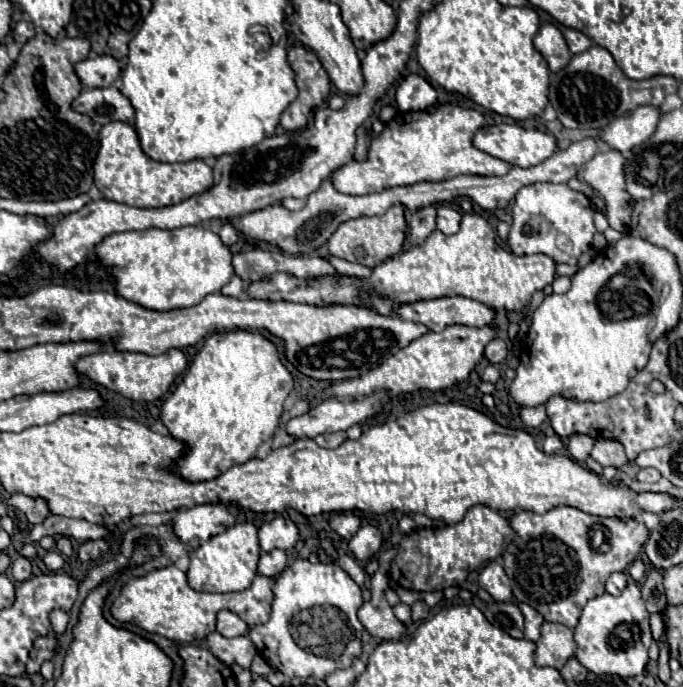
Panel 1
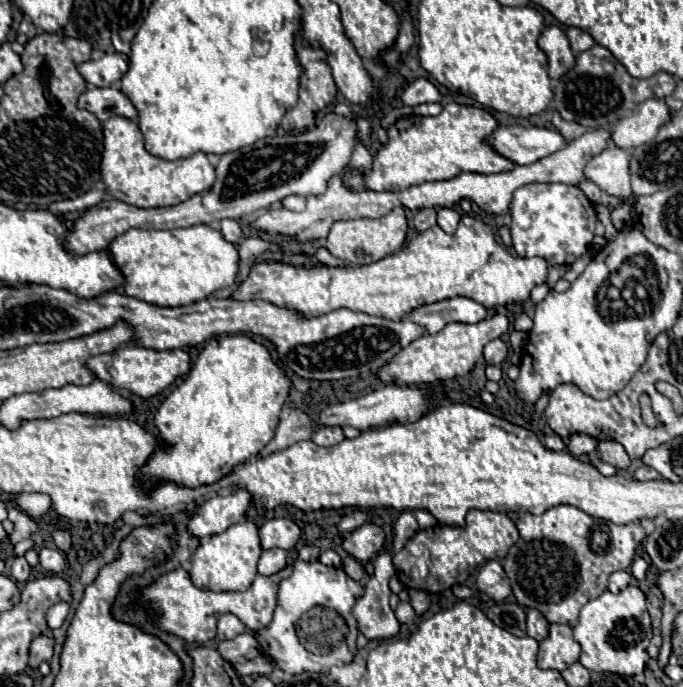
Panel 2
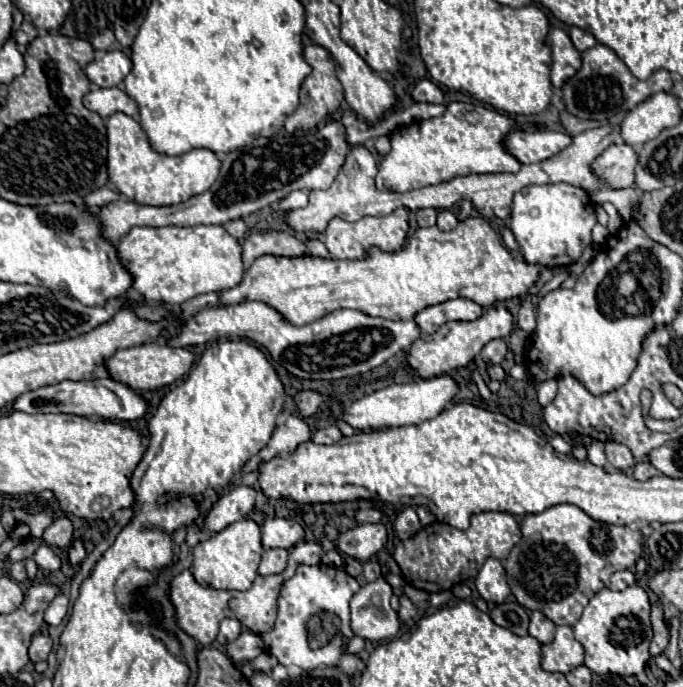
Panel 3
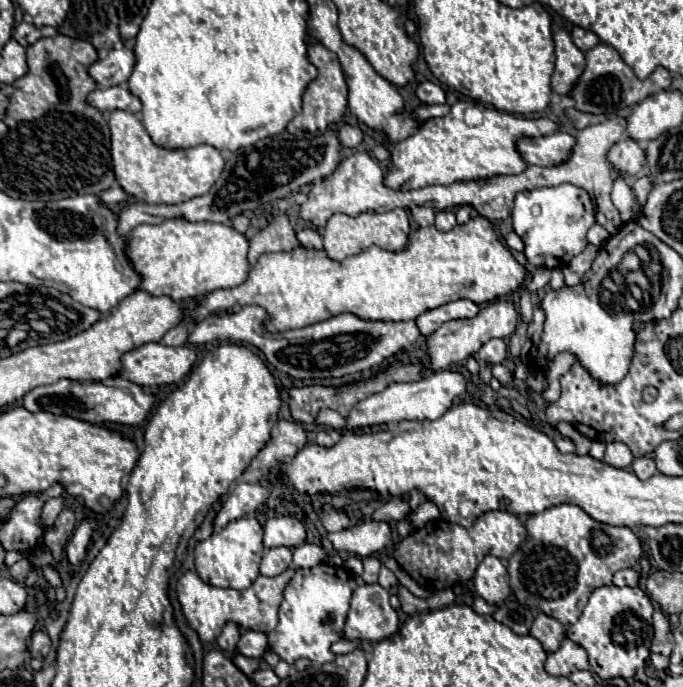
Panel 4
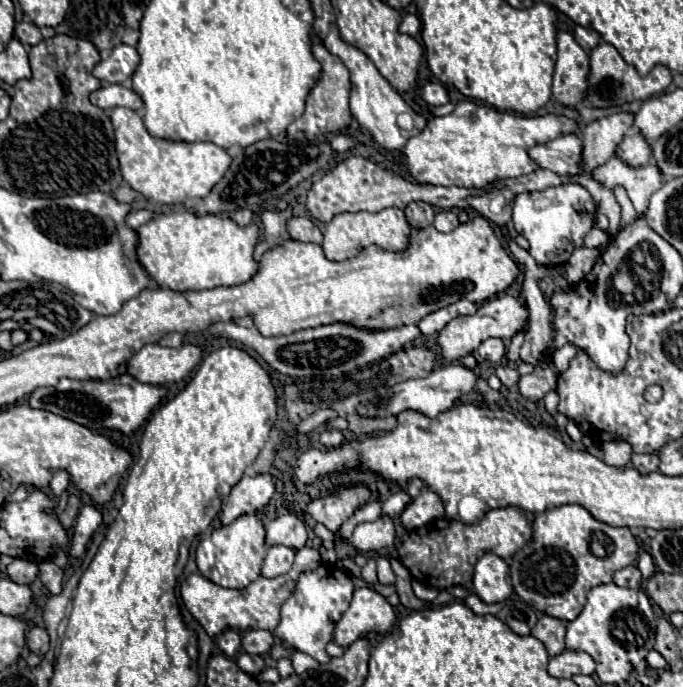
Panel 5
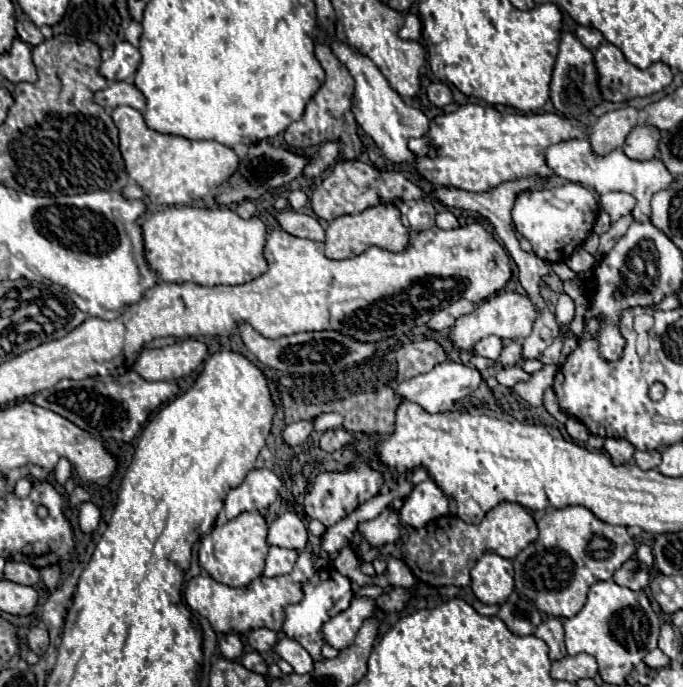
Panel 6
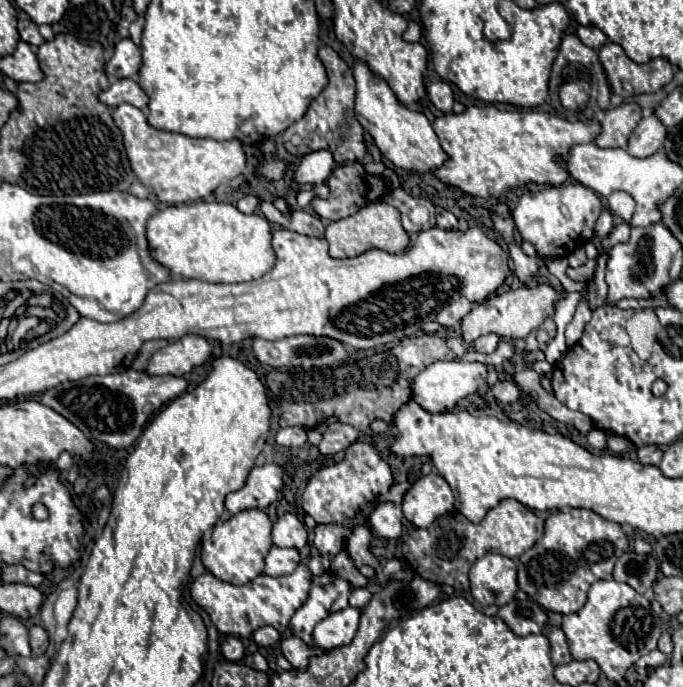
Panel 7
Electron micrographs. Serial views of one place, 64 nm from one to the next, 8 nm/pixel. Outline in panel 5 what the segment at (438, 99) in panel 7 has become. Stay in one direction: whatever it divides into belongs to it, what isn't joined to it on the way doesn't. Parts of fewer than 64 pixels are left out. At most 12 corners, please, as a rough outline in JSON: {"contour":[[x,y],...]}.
{"contour":[[426,84],[422,98],[430,106],[448,104],[448,92],[442,84]]}

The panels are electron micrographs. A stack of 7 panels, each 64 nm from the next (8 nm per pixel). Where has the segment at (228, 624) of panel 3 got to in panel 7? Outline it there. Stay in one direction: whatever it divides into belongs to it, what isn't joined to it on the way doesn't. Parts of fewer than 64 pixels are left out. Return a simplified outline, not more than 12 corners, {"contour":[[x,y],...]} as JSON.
{"contour":[[236,636],[222,638],[222,654],[230,662],[244,658],[244,646]]}

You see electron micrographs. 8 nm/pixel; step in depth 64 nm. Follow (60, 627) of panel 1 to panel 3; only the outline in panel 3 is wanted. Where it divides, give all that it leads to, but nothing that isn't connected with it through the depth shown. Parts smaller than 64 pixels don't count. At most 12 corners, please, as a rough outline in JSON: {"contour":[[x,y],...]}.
{"contour":[[60,594],[48,606],[44,620],[56,626],[66,616],[68,596]]}

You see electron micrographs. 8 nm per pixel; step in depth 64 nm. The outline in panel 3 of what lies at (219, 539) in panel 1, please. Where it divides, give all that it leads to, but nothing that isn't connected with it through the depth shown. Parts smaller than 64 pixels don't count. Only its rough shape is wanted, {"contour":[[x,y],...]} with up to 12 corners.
{"contour":[[238,520],[196,544],[202,586],[248,590],[262,558],[260,526]]}

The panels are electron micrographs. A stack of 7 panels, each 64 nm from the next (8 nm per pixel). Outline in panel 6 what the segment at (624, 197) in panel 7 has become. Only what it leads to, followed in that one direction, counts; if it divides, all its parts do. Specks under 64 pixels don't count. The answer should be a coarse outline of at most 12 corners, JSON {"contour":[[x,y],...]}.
{"contour":[[622,192],[600,196],[612,222],[634,210],[636,200]]}

